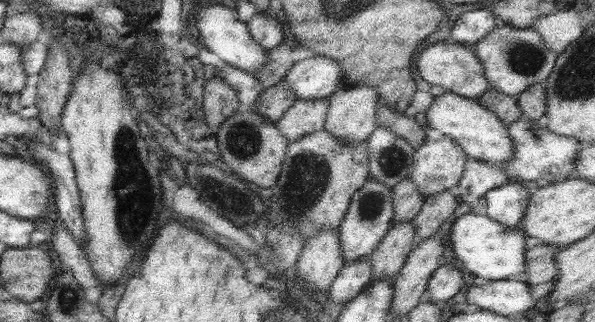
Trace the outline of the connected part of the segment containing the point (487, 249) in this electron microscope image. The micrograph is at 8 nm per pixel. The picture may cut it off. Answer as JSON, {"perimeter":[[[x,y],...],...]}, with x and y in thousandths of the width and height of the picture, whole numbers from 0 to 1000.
{"perimeter":[[[788,658],[761,683],[753,736],[761,792],[775,820],[773,839],[812,870],[852,870],[859,857],[869,857],[876,851],[877,823],[884,814],[882,730],[871,696],[852,705],[839,686],[822,680],[818,668],[802,671]]]}

